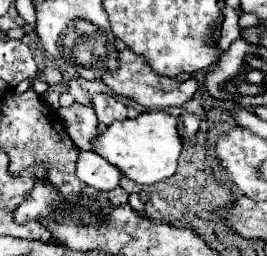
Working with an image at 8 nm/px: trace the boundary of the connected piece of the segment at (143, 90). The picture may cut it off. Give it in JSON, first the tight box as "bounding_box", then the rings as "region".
{"bounding_box":[102,50,196,110],"region":[[[132,50],[120,52],[120,68],[116,72],[106,72],[102,80],[116,94],[126,96],[126,98],[130,98],[130,100],[134,100],[146,108],[156,108],[156,110],[164,110],[164,108],[172,108],[172,106],[184,106],[196,94],[196,80],[194,78],[190,78],[186,82],[176,82],[174,78],[158,76],[158,74],[150,72],[144,58],[136,56]]]}

